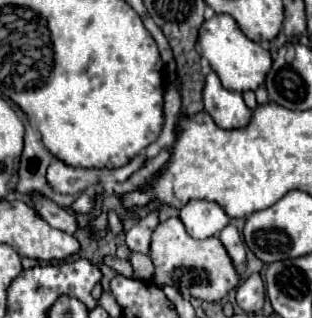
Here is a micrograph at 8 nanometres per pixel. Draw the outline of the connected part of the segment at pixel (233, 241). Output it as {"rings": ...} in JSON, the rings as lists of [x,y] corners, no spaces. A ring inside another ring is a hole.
{"rings":[[[231,223],[227,227],[223,227],[221,233],[219,233],[219,239],[225,245],[225,249],[227,249],[229,257],[233,259],[235,267],[241,269],[245,265],[245,247],[243,247],[243,241],[241,241],[241,235],[239,235],[237,227],[231,225]]]}

